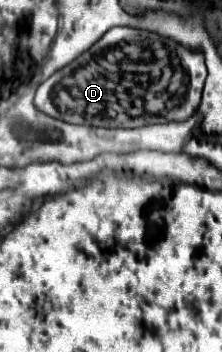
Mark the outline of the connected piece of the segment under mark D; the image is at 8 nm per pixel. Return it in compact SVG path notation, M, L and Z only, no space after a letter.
M114 27L84 51L72 65L58 69L36 91L34 105L50 117L68 123L86 123L98 127L142 127L148 123L188 119L200 105L200 95L206 79L206 63L200 51L188 51L182 43L166 39L156 31L136 27Z

